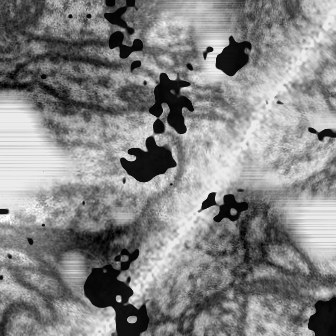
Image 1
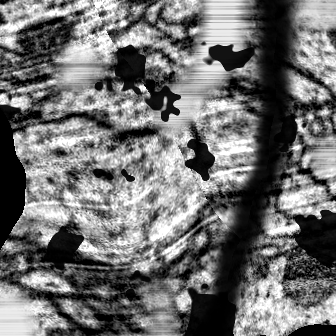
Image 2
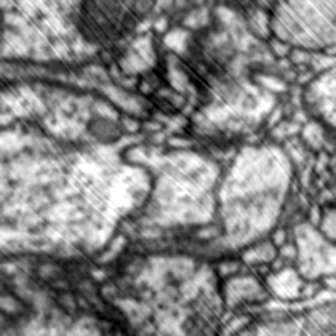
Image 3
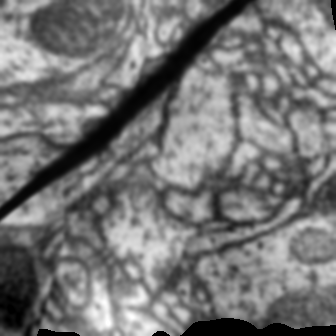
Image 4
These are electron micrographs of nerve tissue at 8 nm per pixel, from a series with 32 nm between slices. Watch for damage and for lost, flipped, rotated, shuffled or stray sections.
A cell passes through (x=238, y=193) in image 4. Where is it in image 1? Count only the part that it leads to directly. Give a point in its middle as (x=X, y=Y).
(x=325, y=260)

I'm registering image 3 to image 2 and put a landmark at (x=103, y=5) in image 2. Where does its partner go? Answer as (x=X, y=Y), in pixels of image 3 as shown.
(x=58, y=32)

